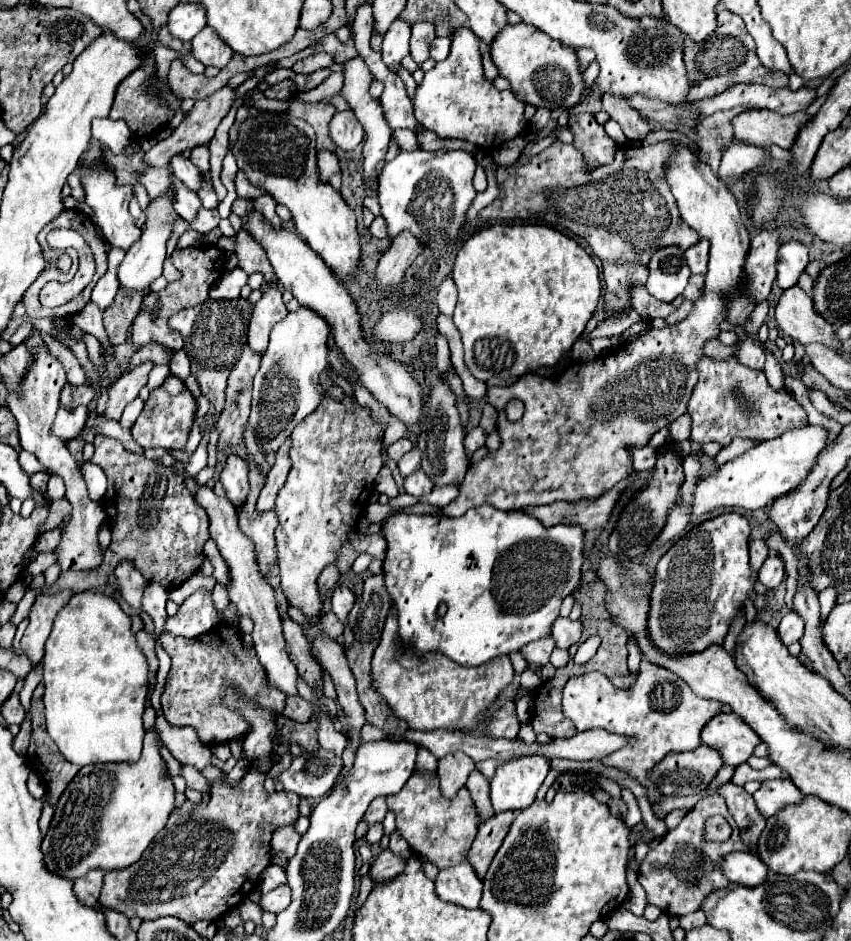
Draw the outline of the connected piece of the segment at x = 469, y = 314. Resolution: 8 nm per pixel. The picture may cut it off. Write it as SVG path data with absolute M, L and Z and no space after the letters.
M493 225L475 233L455 257L453 281L459 291L453 321L461 333L465 365L479 381L555 365L585 331L601 297L599 269L591 255L577 241L545 225Z

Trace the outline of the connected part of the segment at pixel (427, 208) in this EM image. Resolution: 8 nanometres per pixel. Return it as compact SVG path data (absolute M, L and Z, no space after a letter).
M399 151L393 161L387 161L377 177L377 201L381 215L387 221L389 239L401 231L411 231L425 249L441 253L451 247L463 225L465 213L475 199L471 185L475 175L475 159L467 151Z

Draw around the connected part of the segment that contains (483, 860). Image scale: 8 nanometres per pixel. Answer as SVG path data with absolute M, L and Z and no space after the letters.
M507 811L507 813L497 813L479 825L479 833L467 853L467 861L471 863L471 867L475 869L475 875L479 879L485 877L487 867L491 865L491 859L495 857L497 849L501 847L513 819L515 819L515 813Z

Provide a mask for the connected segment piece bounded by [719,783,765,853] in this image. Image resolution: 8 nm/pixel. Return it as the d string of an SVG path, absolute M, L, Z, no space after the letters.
M733 783L723 785L719 793L727 799L729 813L733 815L735 823L743 833L741 835L743 843L749 847L751 853L757 853L757 841L761 831L765 829L765 817L757 811L753 797L741 785L733 785Z

